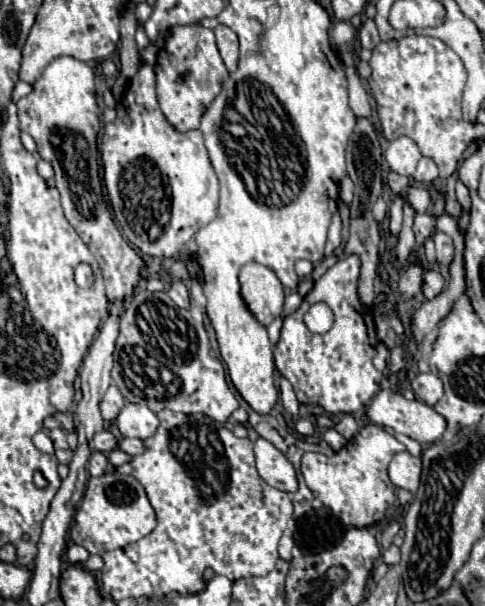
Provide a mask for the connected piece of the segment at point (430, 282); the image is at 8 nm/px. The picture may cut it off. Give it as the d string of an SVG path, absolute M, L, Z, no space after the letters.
M426 270L424 272L424 282L422 282L422 292L424 296L430 300L434 296L438 296L444 290L444 276L438 270Z

